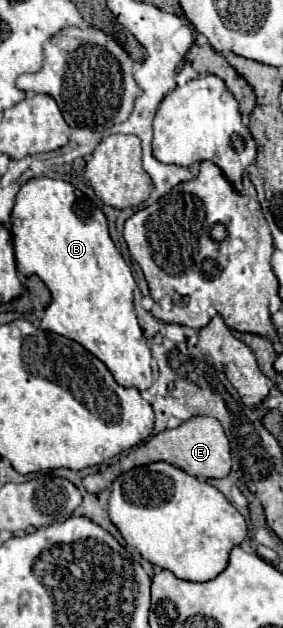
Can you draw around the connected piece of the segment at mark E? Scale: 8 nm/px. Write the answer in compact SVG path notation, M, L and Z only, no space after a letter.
M193 417L175 429L161 431L161 433L149 437L141 445L127 451L125 457L119 457L119 461L109 465L107 469L83 477L83 485L87 491L97 493L97 491L107 489L113 483L113 479L119 477L121 473L125 473L133 467L139 467L139 465L155 463L155 461L167 461L167 463L183 469L185 473L191 473L201 479L221 479L221 477L227 477L231 471L231 447L229 447L229 439L227 439L221 423L215 417Z

